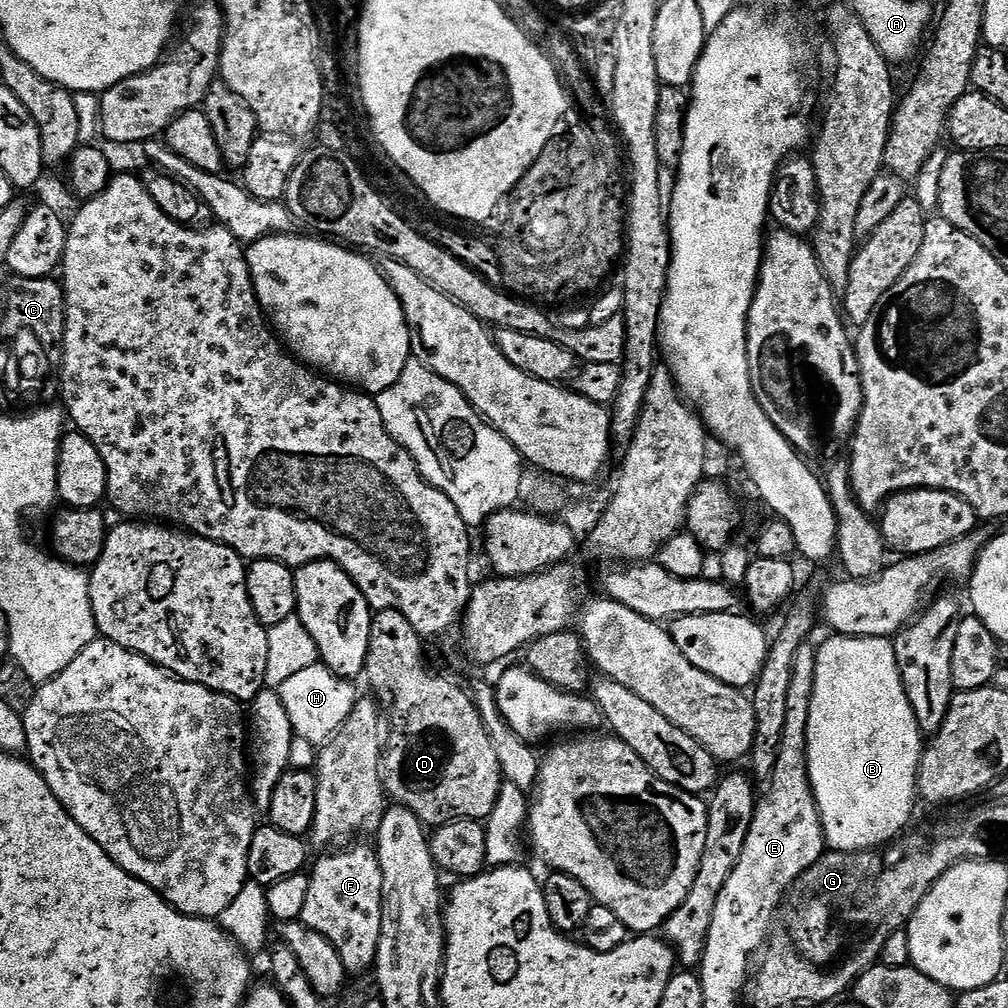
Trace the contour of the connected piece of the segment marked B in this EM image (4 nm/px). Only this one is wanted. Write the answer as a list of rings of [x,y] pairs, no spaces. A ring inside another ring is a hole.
[[[829,635],[829,640],[819,645],[816,654],[816,677],[814,678],[814,698],[810,702],[810,722],[808,723],[808,773],[810,786],[814,790],[816,805],[824,827],[824,843],[834,852],[867,852],[879,849],[889,842],[895,841],[909,827],[908,819],[912,816],[912,807],[918,804],[916,775],[920,769],[922,751],[922,733],[918,726],[918,718],[914,718],[914,710],[906,698],[906,690],[902,686],[902,678],[898,670],[898,662],[894,654],[892,640],[882,636],[842,636]]]

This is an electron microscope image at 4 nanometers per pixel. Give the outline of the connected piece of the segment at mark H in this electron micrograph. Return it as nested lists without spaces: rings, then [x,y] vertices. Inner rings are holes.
[[[323,663],[301,670],[299,674],[294,674],[294,678],[286,678],[286,682],[278,685],[278,691],[282,706],[286,706],[293,733],[299,739],[317,746],[327,744],[350,718],[350,710],[354,710],[358,693],[352,684],[355,683],[351,679],[336,676]]]

